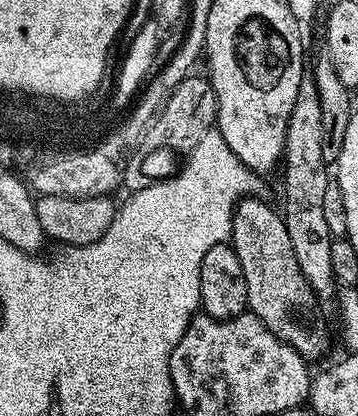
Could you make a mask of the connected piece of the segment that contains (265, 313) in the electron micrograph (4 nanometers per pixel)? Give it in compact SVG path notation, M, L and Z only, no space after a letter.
M247 195L238 202L234 210L234 226L230 232L230 241L244 267L244 283L248 287L248 309L270 328L284 343L288 343L300 356L313 359L318 357L330 345L330 329L322 318L320 302L314 288L304 279L300 263L296 261L296 251L292 249L292 239L288 239L288 227L285 216L278 213L258 195Z

